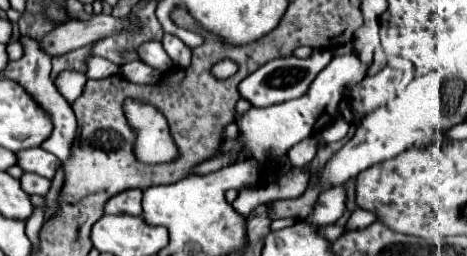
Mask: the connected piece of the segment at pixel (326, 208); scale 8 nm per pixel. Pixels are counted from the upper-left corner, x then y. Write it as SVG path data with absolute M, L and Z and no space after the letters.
M330 187L328 191L318 195L314 211L308 215L306 221L314 225L332 225L344 213L344 187Z

